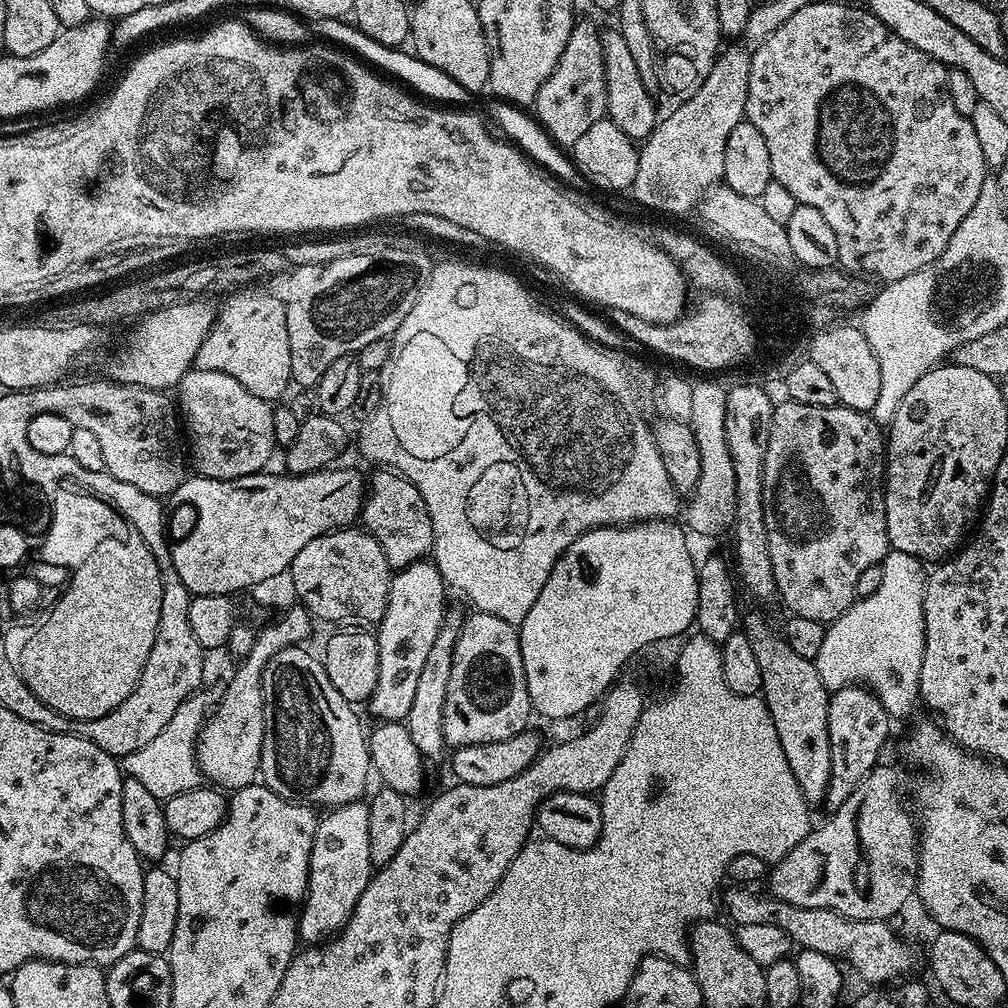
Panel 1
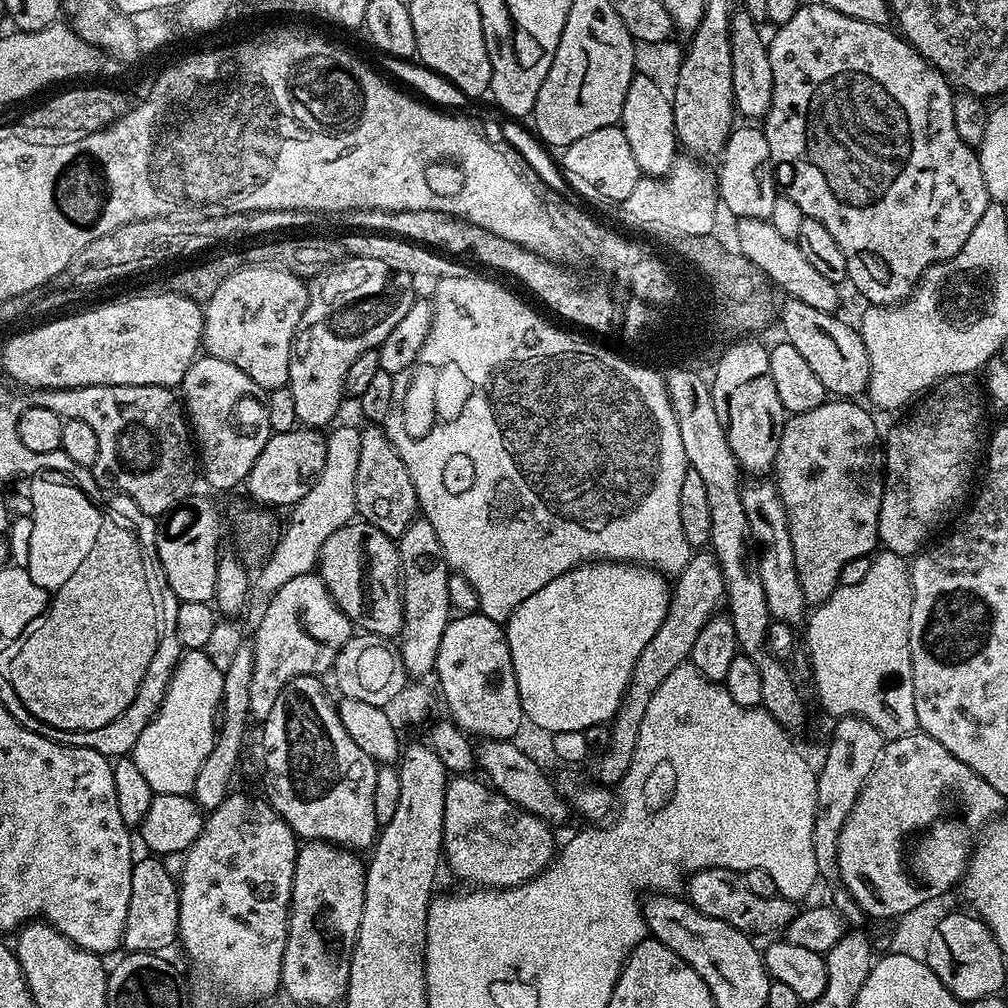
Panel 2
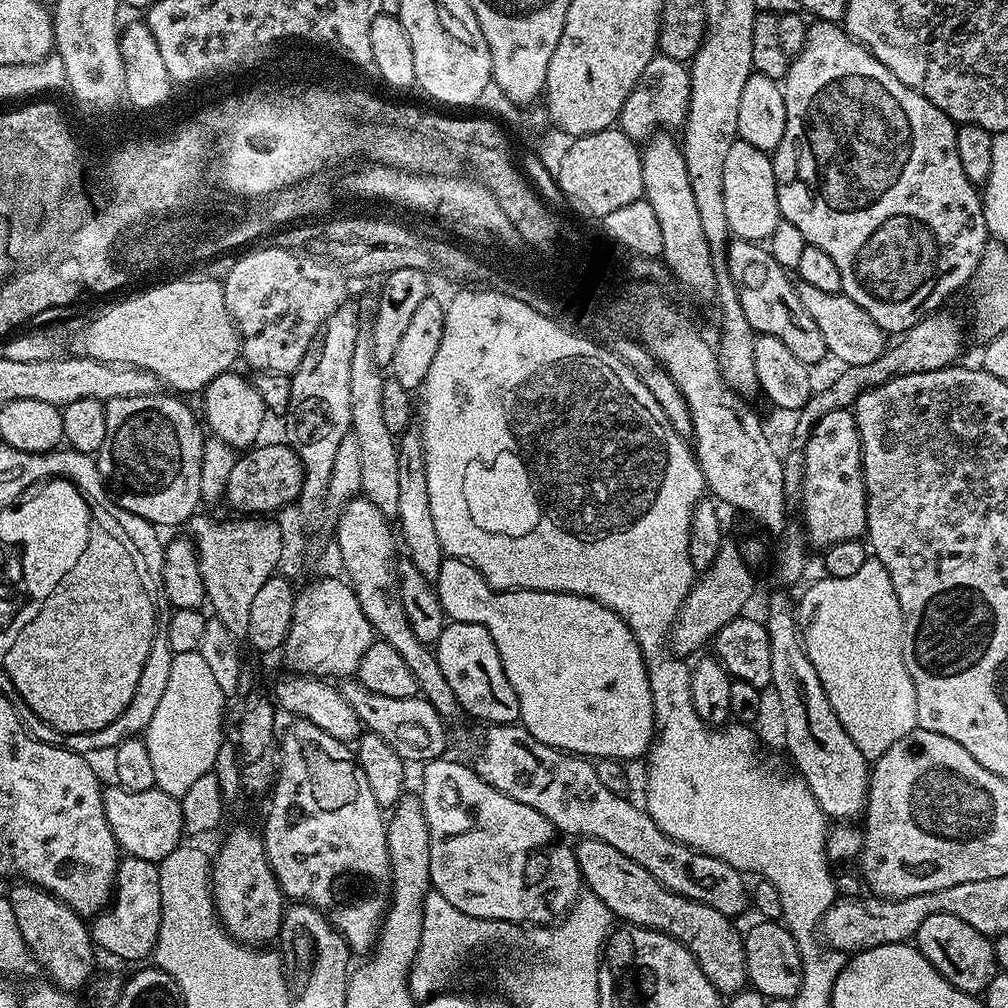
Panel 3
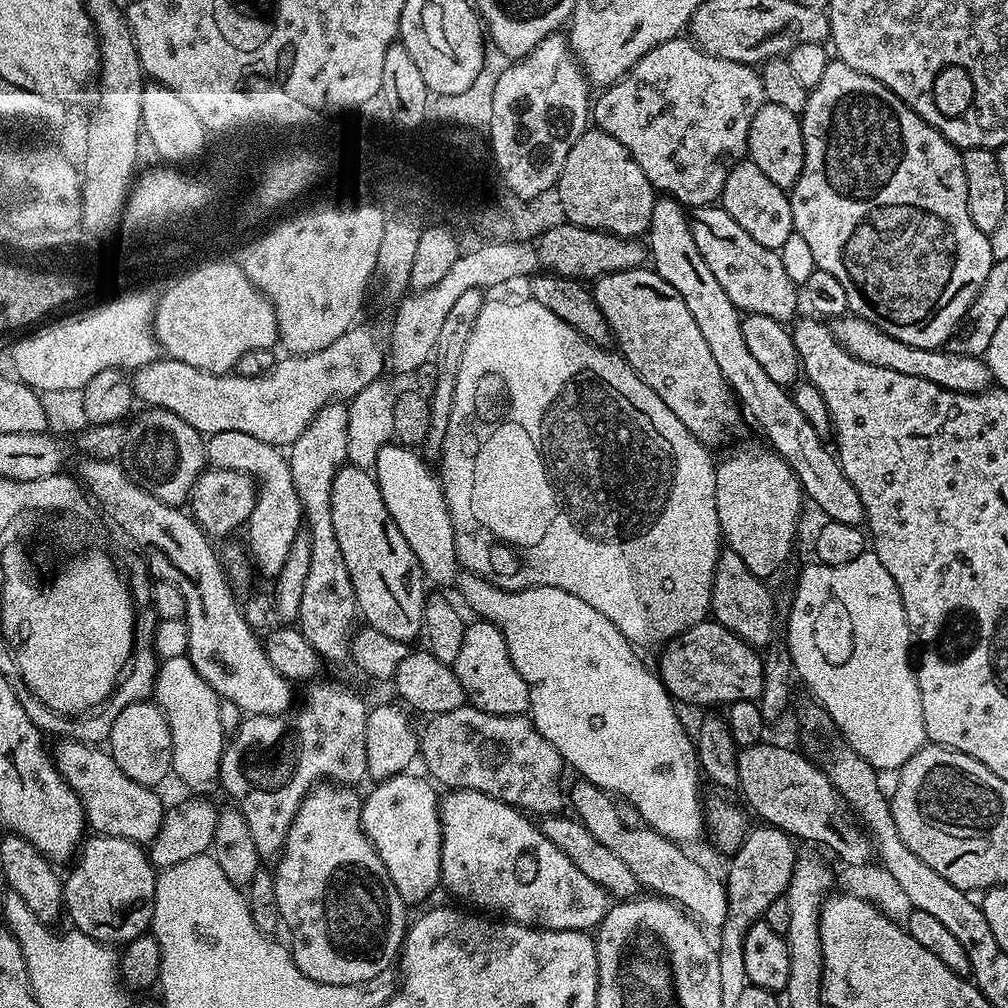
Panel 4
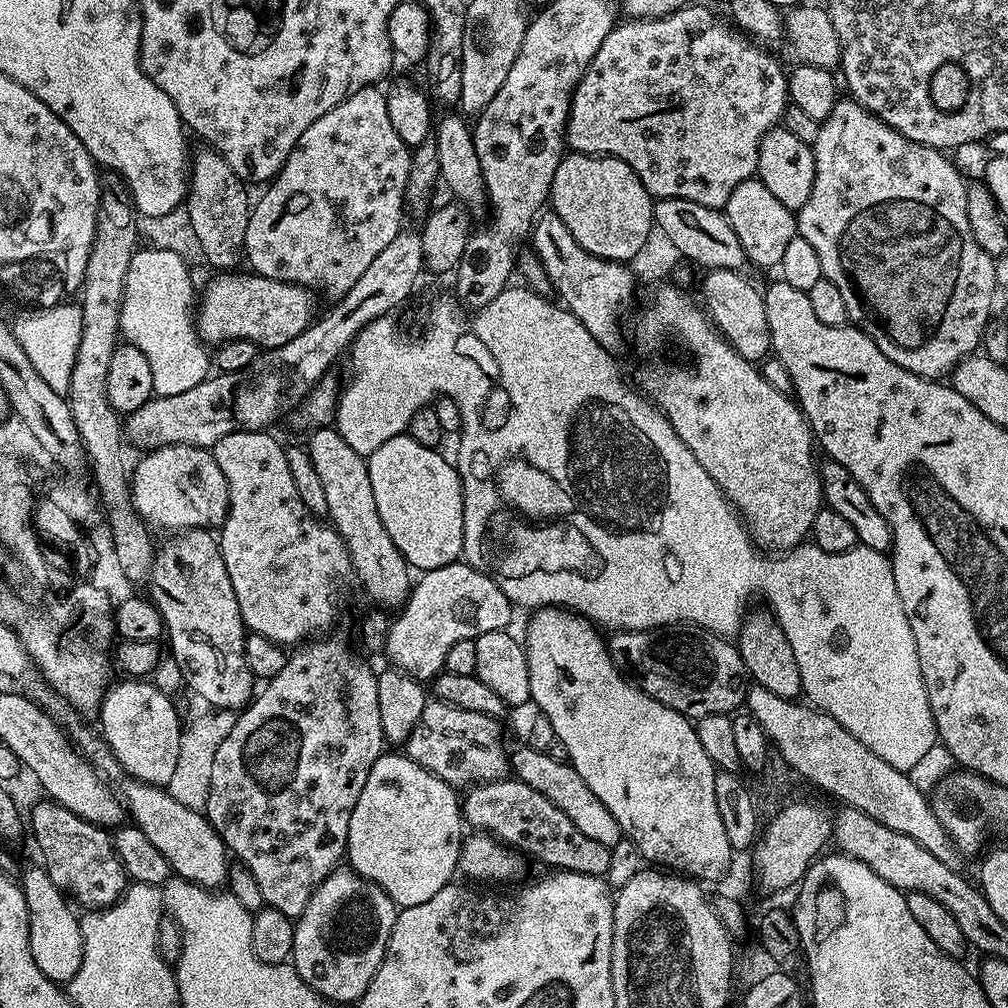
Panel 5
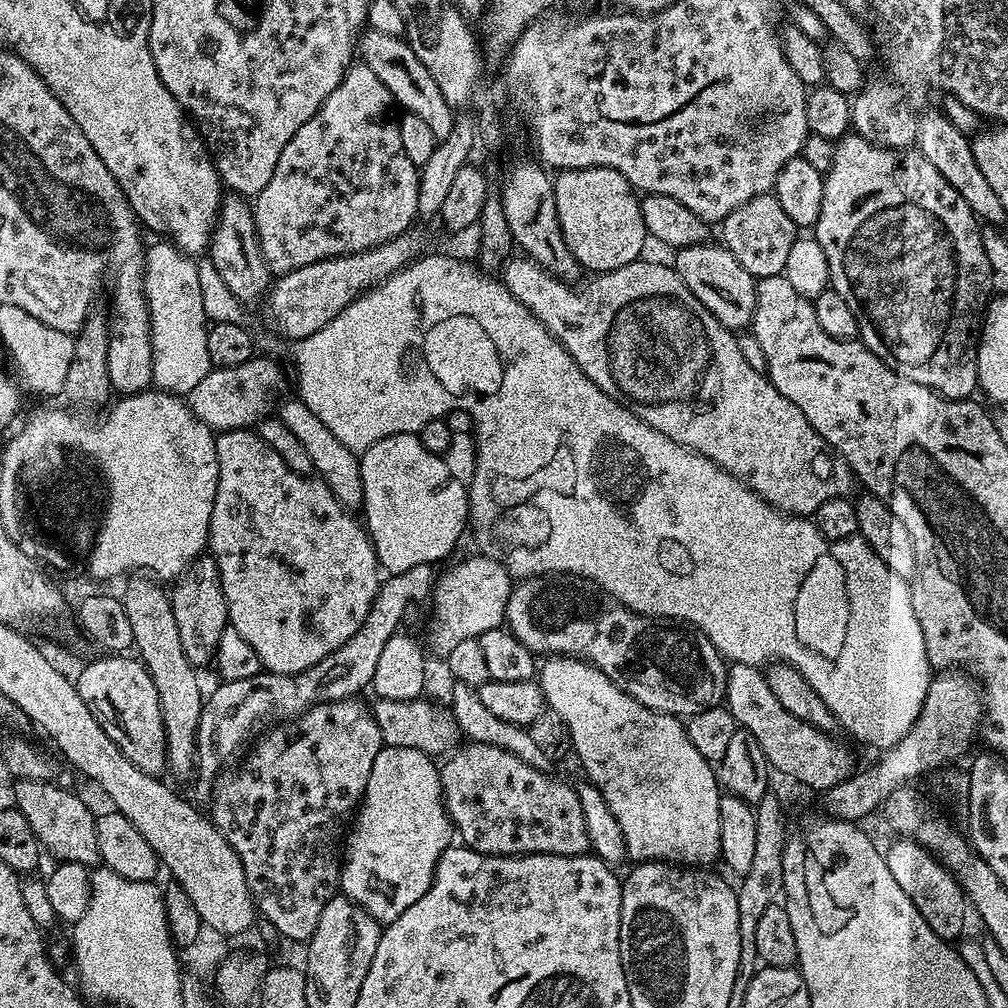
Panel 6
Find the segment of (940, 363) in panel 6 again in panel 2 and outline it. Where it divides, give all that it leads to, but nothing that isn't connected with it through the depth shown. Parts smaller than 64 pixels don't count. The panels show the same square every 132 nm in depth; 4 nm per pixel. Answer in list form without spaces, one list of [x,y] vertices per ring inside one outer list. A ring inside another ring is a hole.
[[[822,2],[816,4],[801,3],[798,14],[790,18],[790,22],[779,25],[776,32],[767,41],[770,54],[770,71],[774,74],[774,94],[770,98],[770,110],[764,115],[762,127],[766,146],[770,146],[770,158],[776,173],[779,191],[802,210],[802,214],[822,222],[826,230],[834,237],[834,242],[842,250],[846,258],[848,280],[872,306],[891,306],[907,300],[920,283],[920,278],[928,268],[946,262],[966,246],[966,238],[970,238],[974,226],[986,214],[990,197],[986,190],[986,181],[982,179],[982,166],[977,149],[966,146],[962,138],[958,138],[958,130],[954,126],[954,89],[936,65],[930,63],[922,54],[918,54],[903,36],[891,27],[874,22],[862,22],[858,18],[846,18],[846,14],[838,14],[838,10],[830,10]]]

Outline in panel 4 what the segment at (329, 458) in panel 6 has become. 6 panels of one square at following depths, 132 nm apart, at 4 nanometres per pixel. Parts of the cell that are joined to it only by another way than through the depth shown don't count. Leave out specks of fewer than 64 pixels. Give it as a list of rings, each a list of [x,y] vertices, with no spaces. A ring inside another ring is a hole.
[[[340,468],[334,478],[330,506],[334,514],[334,534],[338,534],[338,547],[342,549],[342,558],[346,558],[346,570],[350,574],[350,582],[356,595],[356,606],[363,623],[386,634],[386,638],[394,638],[403,644],[411,645],[412,640],[416,639],[419,641],[424,630],[424,571],[418,566],[418,558],[414,558],[414,550],[410,550],[406,538],[402,538],[402,530],[394,526],[394,518],[390,518],[390,510],[386,510],[386,502],[382,502],[375,475],[362,468]],[[362,540],[370,540],[368,546],[371,554],[364,561]]]

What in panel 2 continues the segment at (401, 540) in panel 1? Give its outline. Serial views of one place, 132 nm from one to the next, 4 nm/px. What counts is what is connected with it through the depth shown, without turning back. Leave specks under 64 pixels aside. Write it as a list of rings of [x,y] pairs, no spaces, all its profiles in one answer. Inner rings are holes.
[[[380,426],[365,427],[360,433],[362,450],[358,453],[358,478],[354,478],[354,498],[356,499],[356,515],[365,524],[378,526],[382,534],[399,538],[410,526],[410,522],[417,519],[420,503],[414,490],[414,482],[410,482],[410,474],[398,454],[398,450],[388,441],[387,431]]]

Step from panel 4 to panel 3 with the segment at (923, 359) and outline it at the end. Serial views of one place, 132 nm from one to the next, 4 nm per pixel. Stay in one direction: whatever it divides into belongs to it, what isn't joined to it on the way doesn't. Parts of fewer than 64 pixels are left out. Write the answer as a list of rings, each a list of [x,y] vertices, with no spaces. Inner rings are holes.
[[[801,283],[796,293],[798,298],[802,298],[802,306],[806,314],[814,318],[829,353],[833,357],[836,355],[841,360],[841,365],[863,366],[868,362],[874,362],[886,351],[888,347],[886,334],[878,326],[878,322],[874,322],[874,318],[870,318],[870,314],[866,314],[866,310],[858,306],[858,302],[854,302],[840,292],[817,290],[806,283]]]

